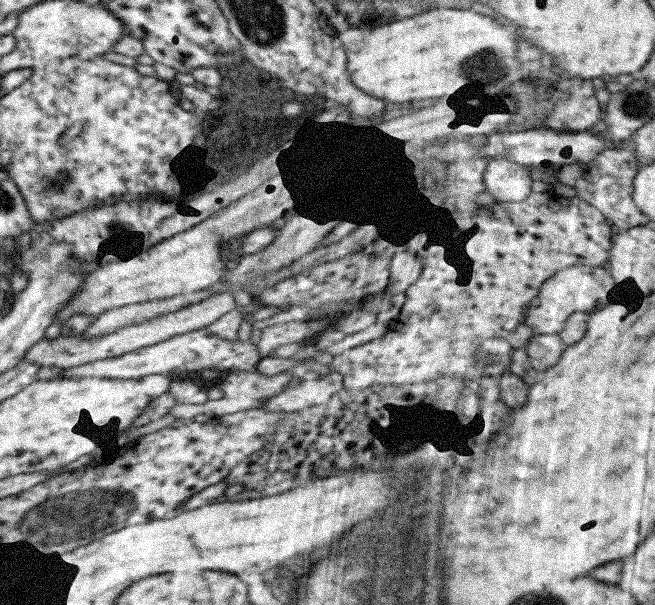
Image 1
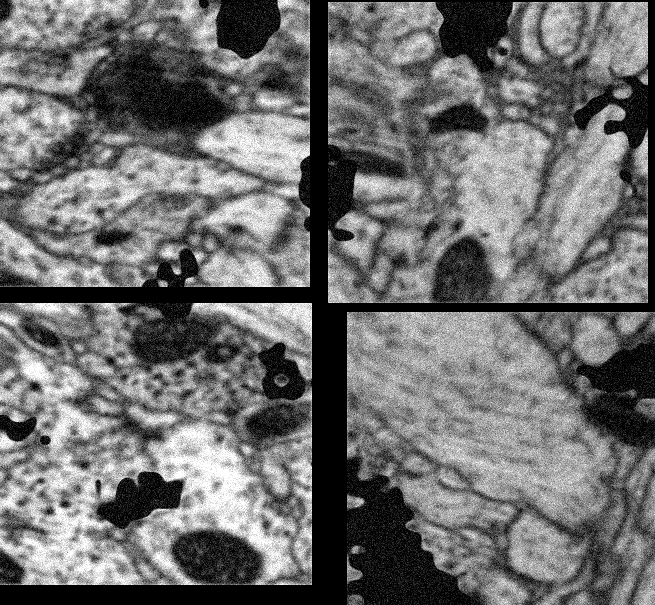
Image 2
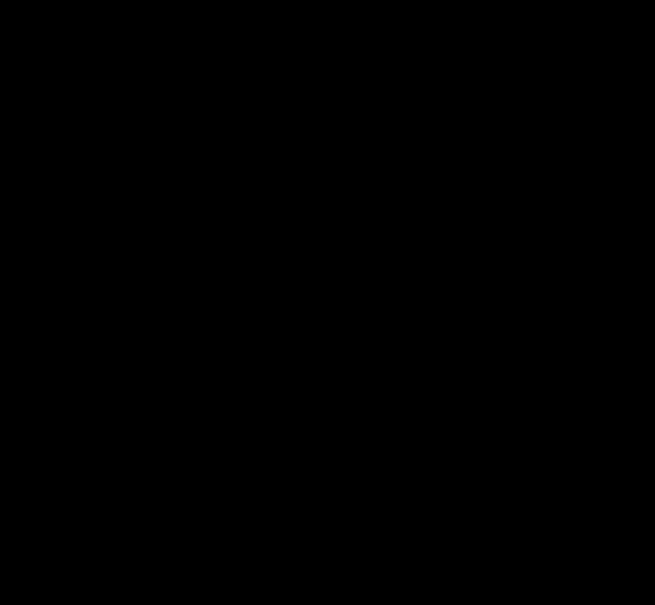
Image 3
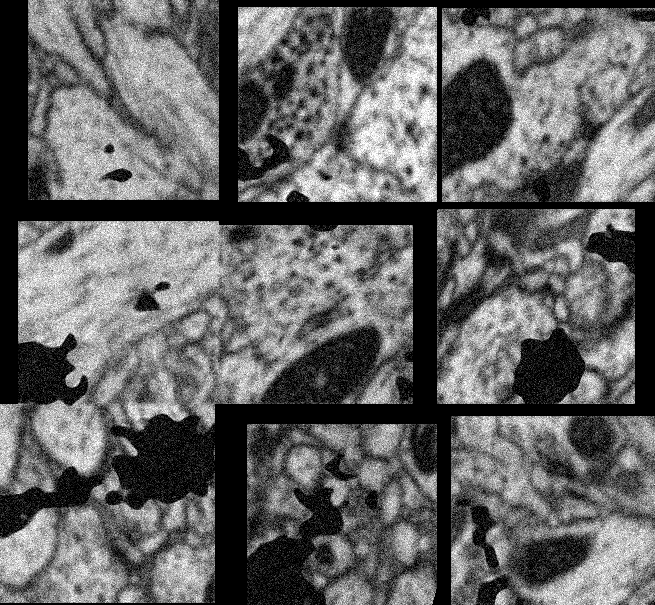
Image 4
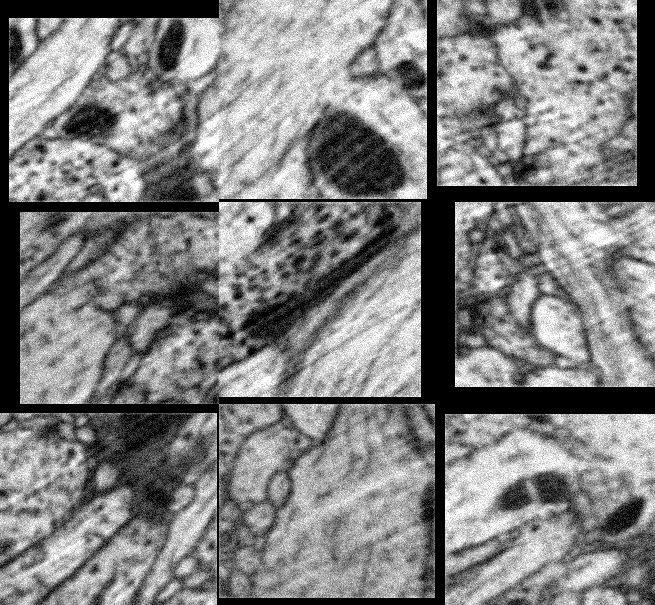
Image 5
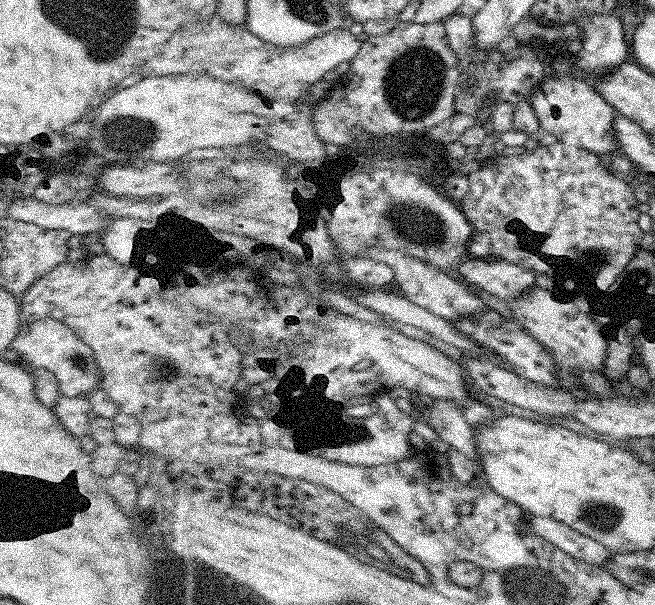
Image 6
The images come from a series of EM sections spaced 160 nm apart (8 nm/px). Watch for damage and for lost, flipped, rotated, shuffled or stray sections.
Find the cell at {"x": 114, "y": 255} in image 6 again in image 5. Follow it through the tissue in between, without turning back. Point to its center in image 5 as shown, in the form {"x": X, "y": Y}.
{"x": 602, "y": 602}

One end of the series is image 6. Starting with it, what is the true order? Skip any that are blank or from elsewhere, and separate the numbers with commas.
6, 1, 5, 2, 4

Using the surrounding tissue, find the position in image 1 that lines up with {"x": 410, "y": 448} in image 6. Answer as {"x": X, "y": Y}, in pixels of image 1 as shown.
{"x": 228, "y": 399}

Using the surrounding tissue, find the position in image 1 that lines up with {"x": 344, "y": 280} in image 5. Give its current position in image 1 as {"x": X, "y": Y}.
{"x": 361, "y": 473}

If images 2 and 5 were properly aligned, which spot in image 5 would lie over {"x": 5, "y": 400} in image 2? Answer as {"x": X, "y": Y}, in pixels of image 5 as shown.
{"x": 131, "y": 385}

